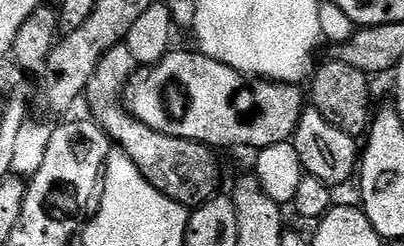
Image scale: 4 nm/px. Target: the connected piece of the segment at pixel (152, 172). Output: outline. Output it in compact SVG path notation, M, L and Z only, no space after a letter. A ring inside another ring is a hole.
M124 43L111 47L107 55L99 59L99 67L95 67L95 75L87 83L83 94L84 100L89 100L92 120L108 133L110 142L129 156L161 193L166 193L173 201L186 207L204 205L218 196L220 190L217 189L221 185L221 165L216 157L218 154L210 146L198 141L163 135L129 112L123 104L123 94L138 69L135 55L131 55Z

